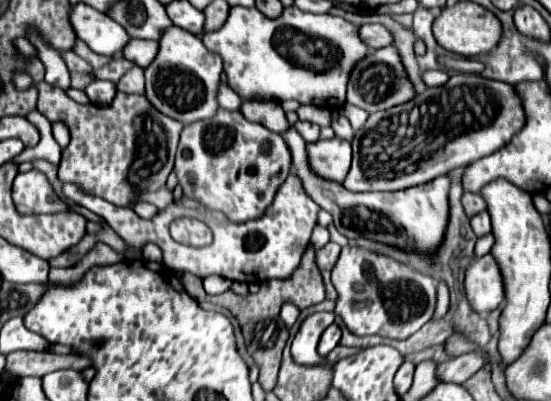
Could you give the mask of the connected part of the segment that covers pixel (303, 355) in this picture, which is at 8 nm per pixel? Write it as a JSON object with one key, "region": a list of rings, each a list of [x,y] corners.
{"region":[[[321,311],[311,313],[303,319],[293,343],[291,343],[291,355],[301,365],[317,365],[323,361],[317,353],[317,321],[323,321],[323,317],[335,317],[335,313]]]}

